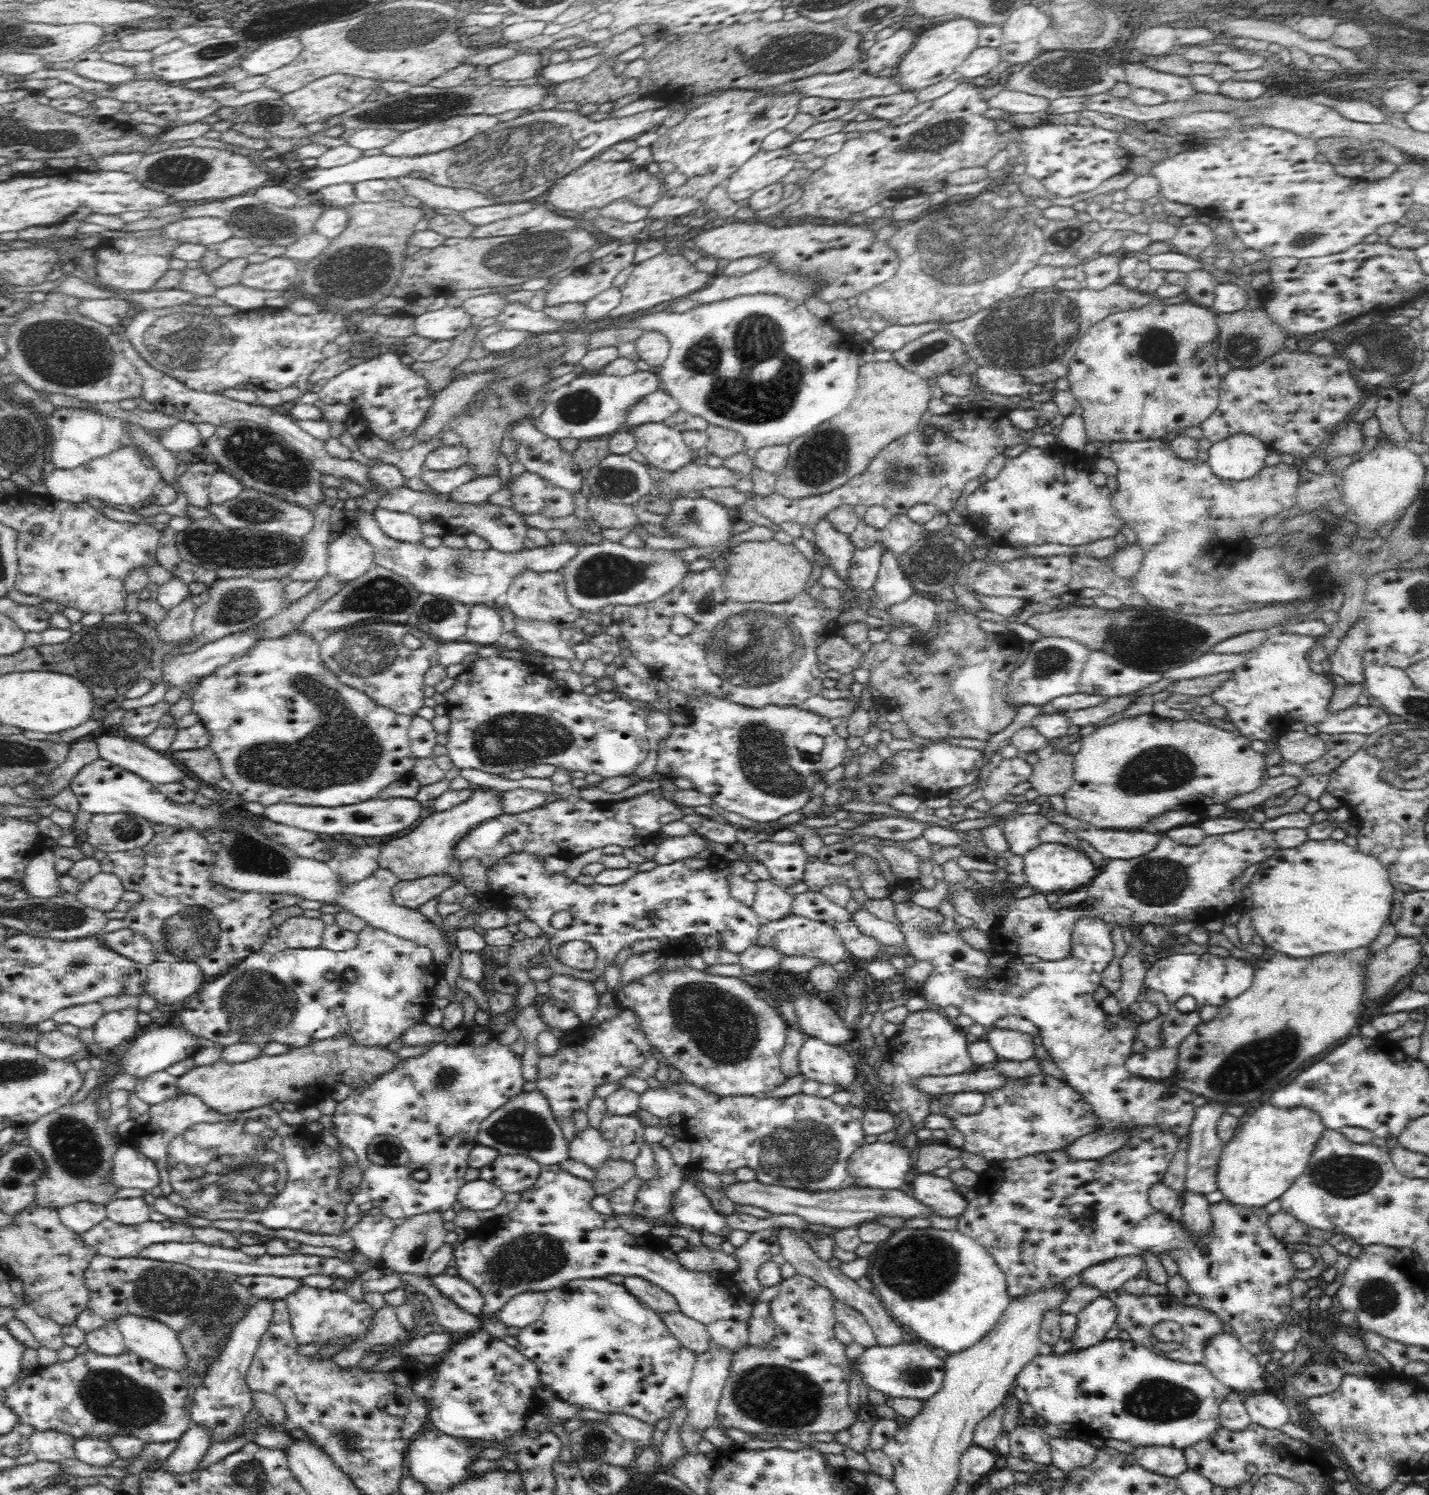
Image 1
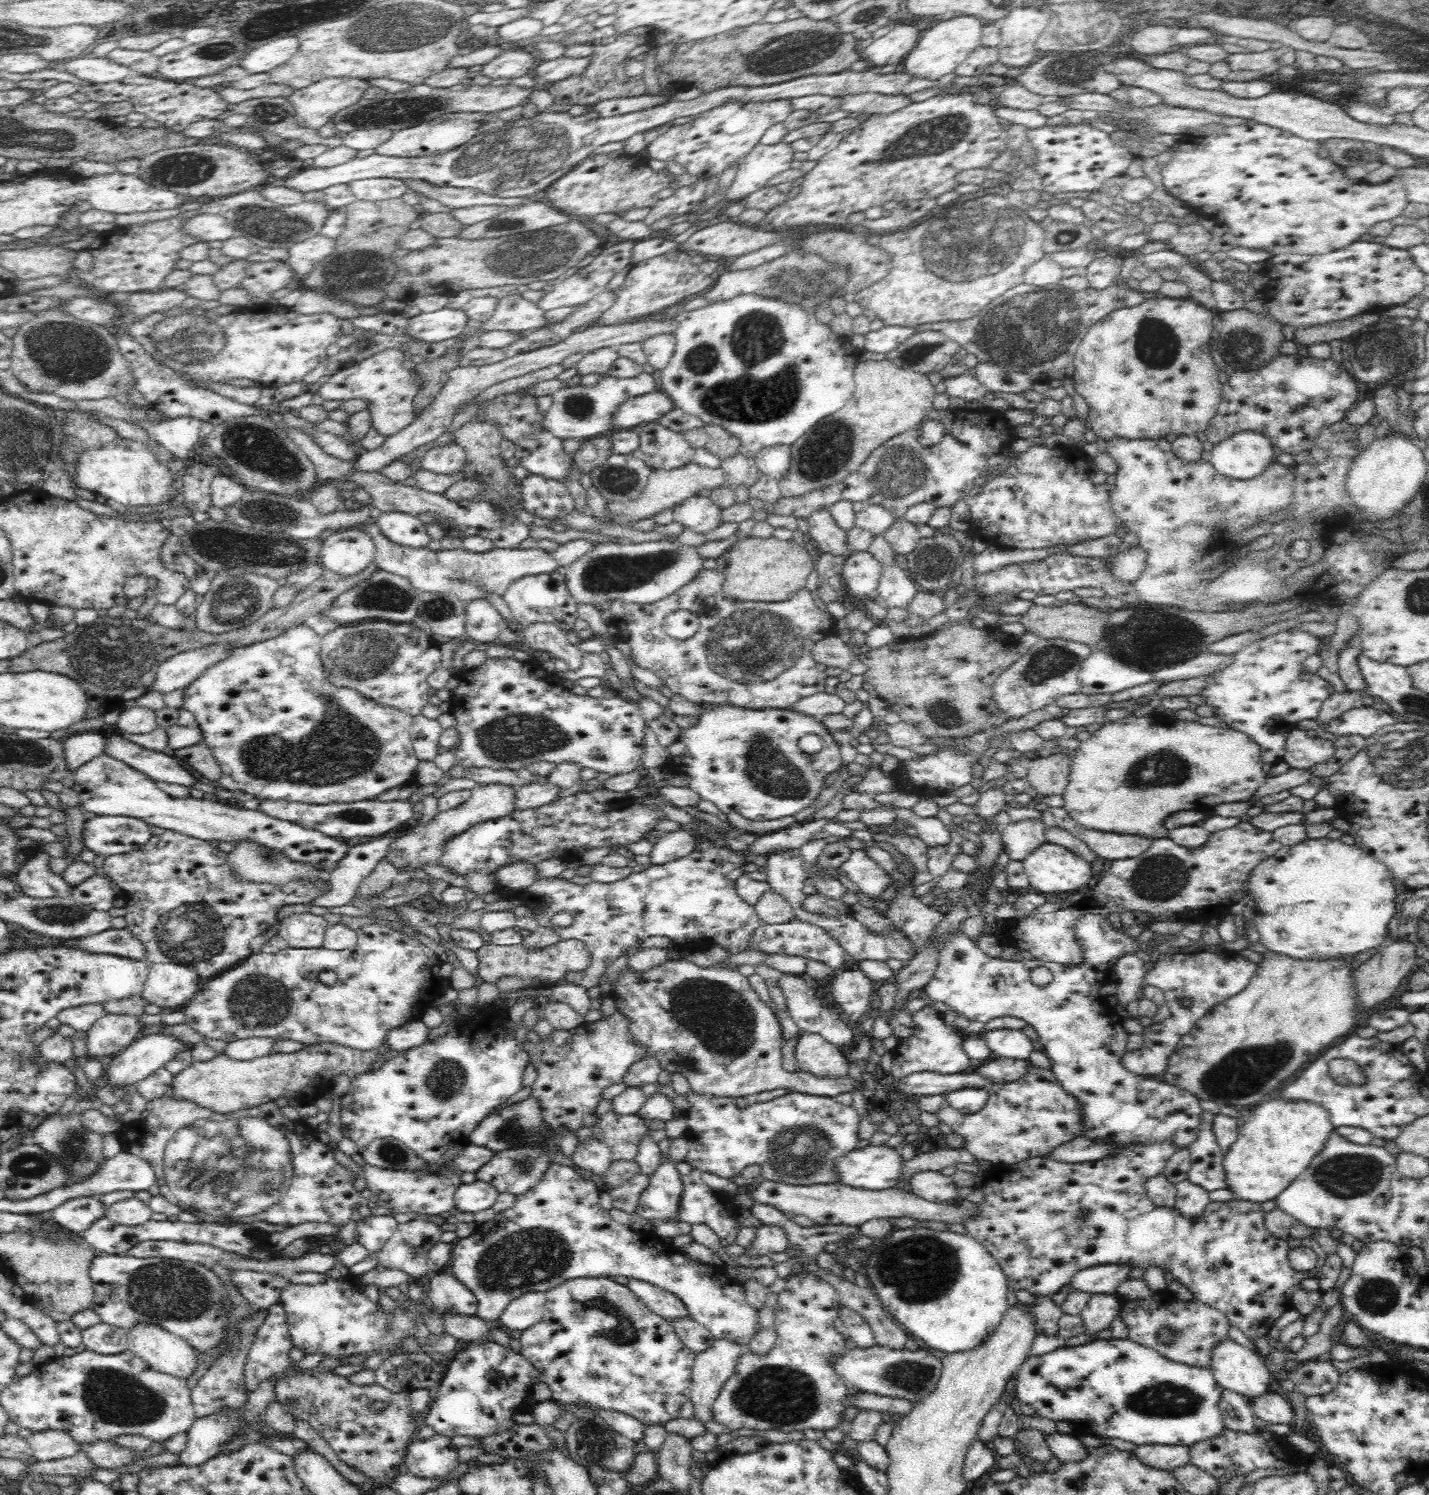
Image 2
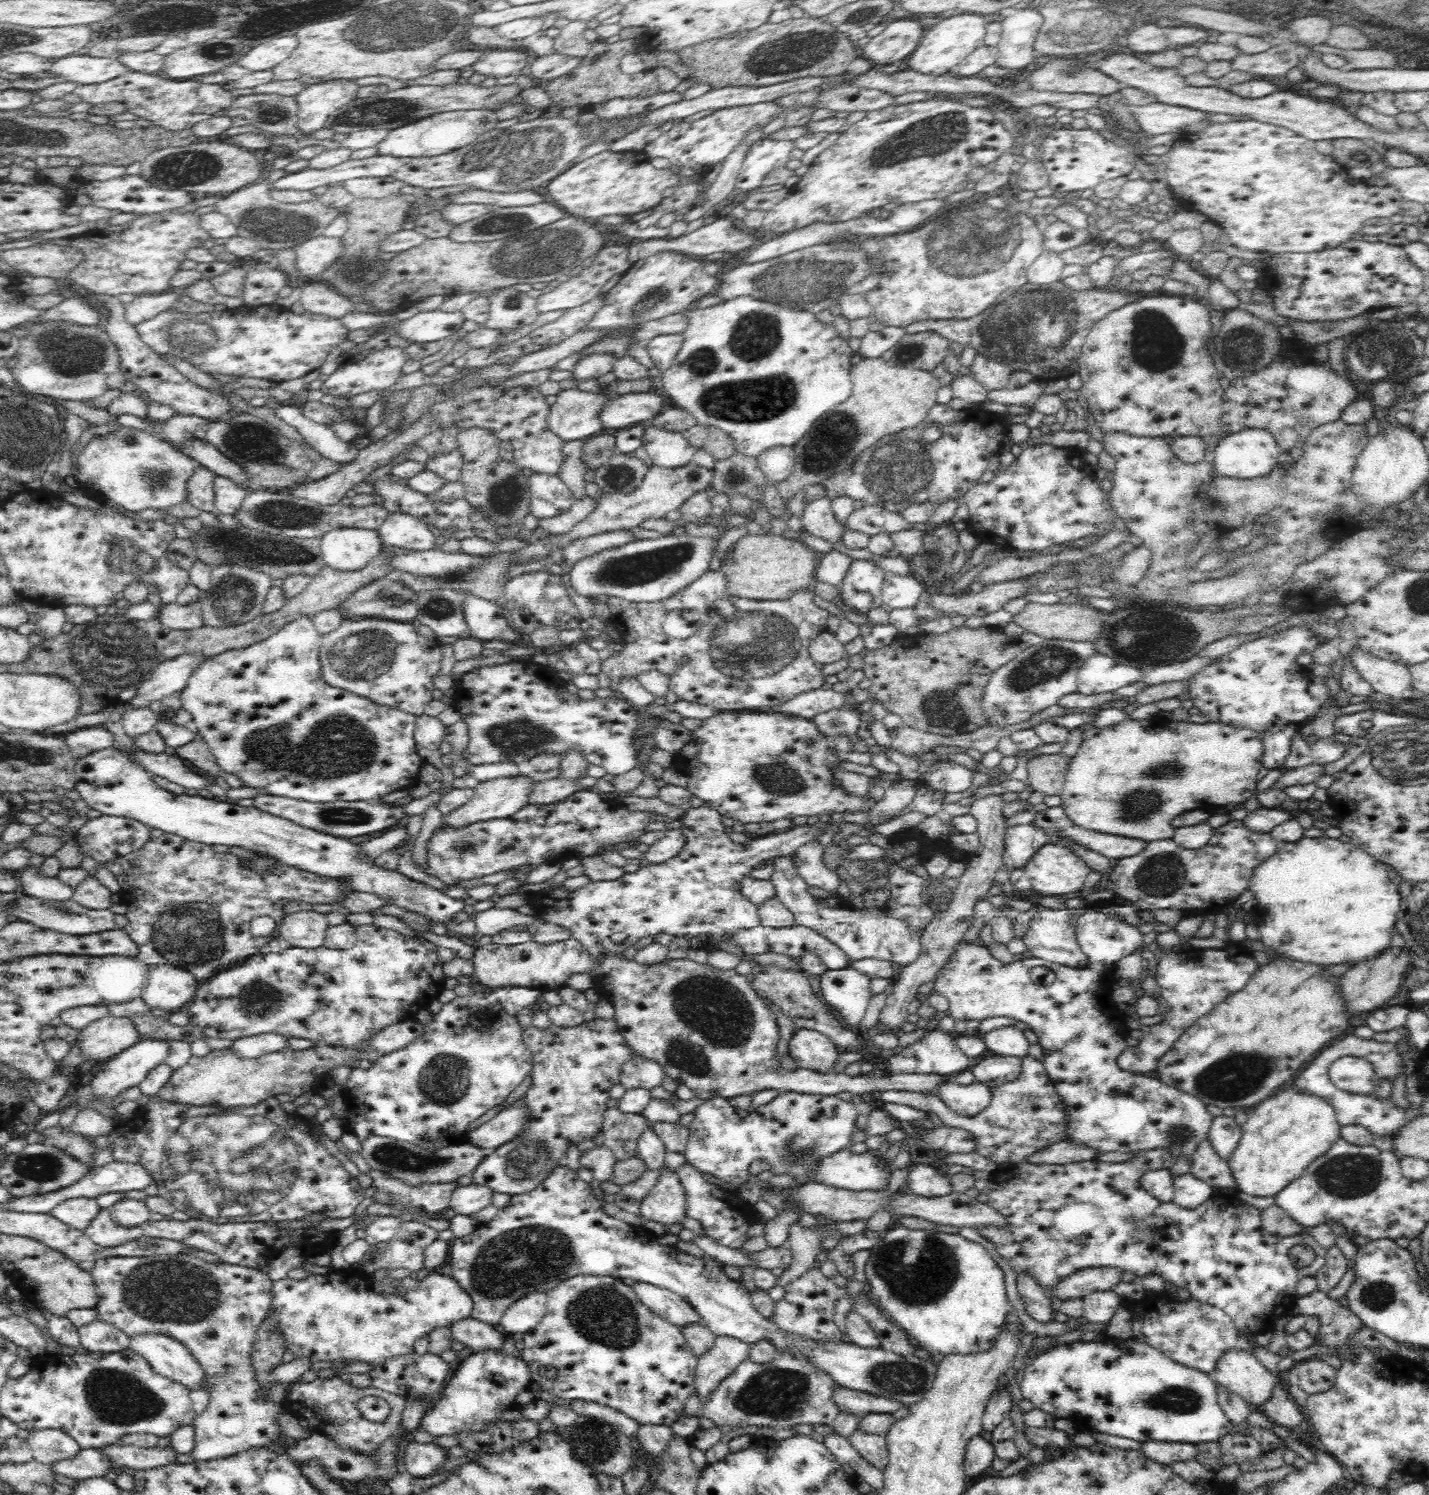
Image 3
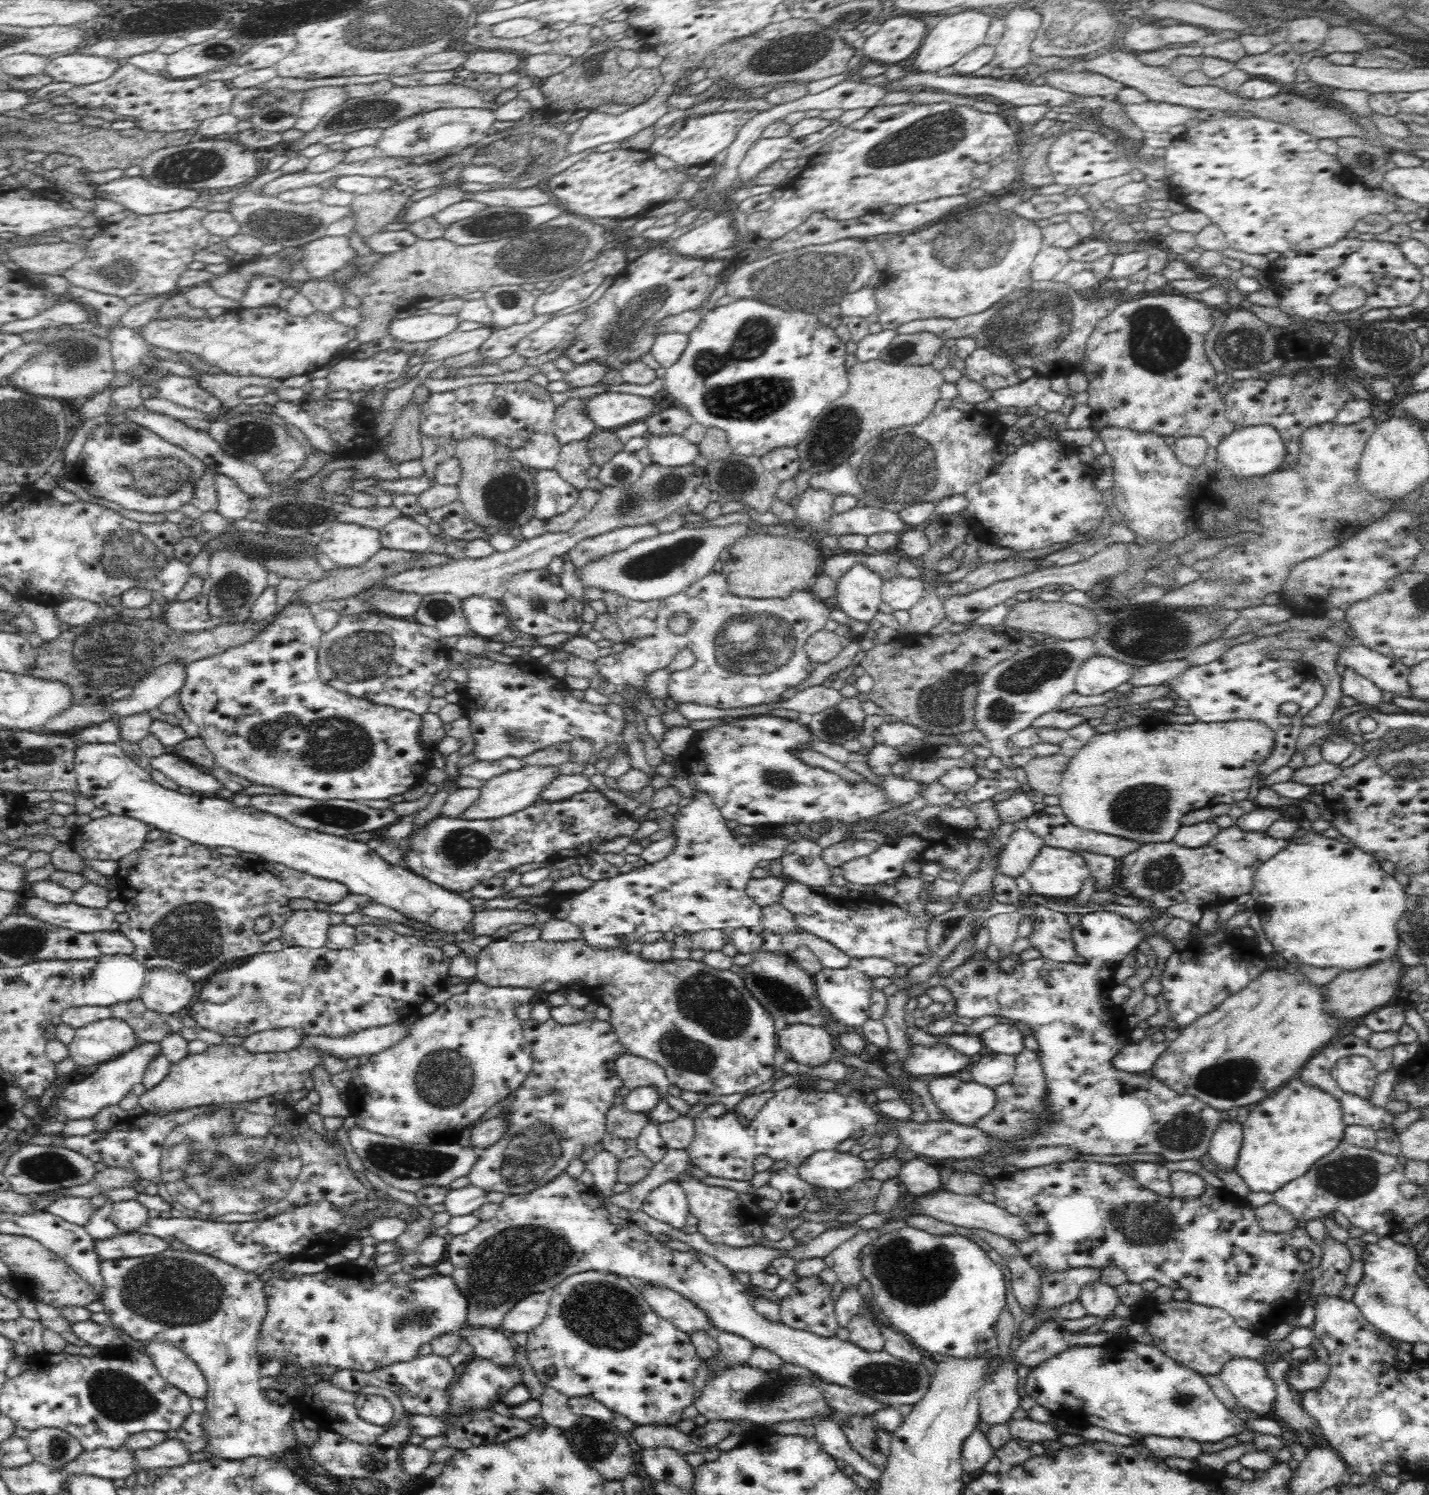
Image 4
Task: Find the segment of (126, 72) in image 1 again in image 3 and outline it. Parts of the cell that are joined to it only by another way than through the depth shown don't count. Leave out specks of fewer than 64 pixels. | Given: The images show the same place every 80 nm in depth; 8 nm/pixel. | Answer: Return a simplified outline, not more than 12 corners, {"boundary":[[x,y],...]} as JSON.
{"boundary":[[68,56],[52,62],[52,72],[78,85],[120,78],[114,56]]}

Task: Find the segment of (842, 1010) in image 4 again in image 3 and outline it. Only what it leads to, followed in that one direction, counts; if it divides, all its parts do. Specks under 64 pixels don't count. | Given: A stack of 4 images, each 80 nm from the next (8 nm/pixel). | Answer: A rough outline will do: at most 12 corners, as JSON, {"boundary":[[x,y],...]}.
{"boundary":[[847,966],[817,980],[828,1007],[858,1027],[871,978]]}

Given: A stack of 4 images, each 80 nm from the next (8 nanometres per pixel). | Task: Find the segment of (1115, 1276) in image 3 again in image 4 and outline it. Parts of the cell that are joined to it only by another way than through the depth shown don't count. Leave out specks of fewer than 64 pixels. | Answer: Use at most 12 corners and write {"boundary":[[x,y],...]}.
{"boundary":[[1072,1268],[1041,1278],[1039,1308],[1079,1300],[1102,1270]]}

